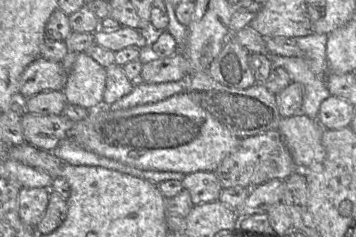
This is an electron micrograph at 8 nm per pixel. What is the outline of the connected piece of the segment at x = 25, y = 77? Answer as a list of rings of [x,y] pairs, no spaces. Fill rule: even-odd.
[[[39,57],[23,71],[19,82],[19,96],[24,100],[43,91],[63,91],[69,72],[61,62]]]

